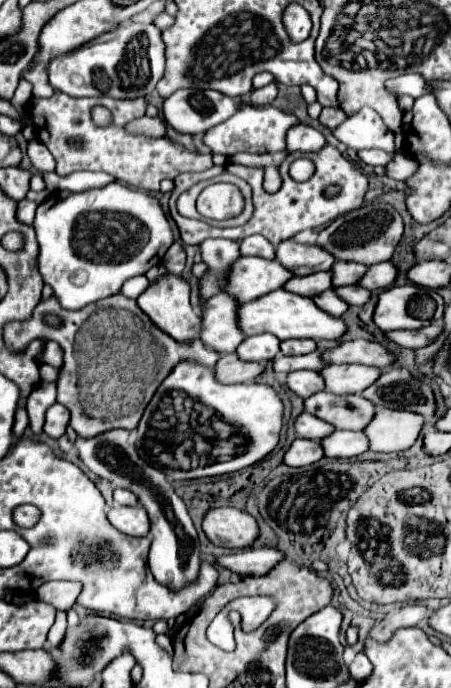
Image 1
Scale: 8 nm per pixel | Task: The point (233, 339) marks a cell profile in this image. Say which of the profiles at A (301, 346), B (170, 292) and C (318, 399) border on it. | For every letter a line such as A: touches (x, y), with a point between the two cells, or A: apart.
A: apart
B: touches (199, 324)
C: apart

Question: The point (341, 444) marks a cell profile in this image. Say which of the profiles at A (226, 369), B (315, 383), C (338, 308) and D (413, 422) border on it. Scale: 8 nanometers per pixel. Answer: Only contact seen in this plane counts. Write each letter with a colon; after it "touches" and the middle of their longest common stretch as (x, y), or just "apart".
A: apart
B: apart
C: apart
D: touches (367, 438)

